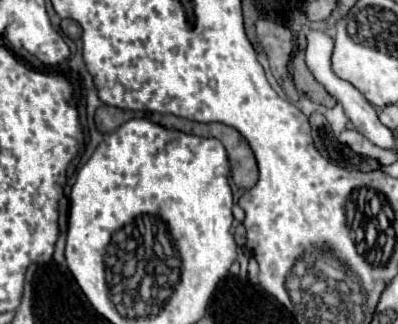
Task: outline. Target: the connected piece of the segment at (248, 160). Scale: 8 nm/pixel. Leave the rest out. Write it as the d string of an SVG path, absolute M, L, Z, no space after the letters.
M177 117L175 127L177 127L177 131L189 133L189 135L221 139L221 143L229 155L233 183L237 187L243 187L243 189L251 189L257 183L259 171L257 171L253 151L237 129L227 127L223 123L195 123L195 121L181 119L181 117Z

